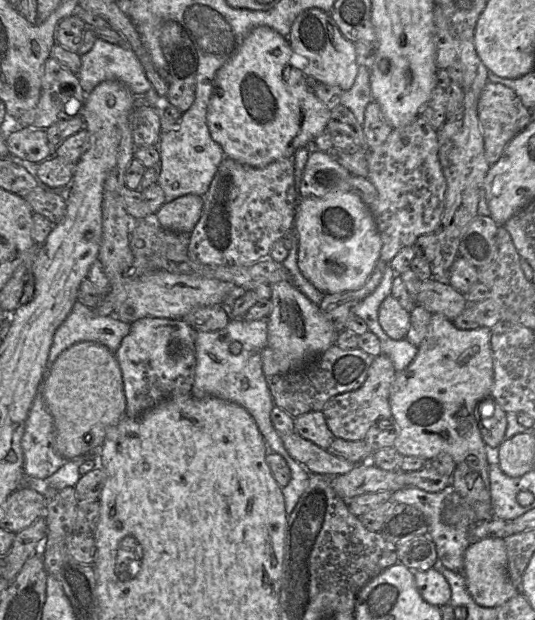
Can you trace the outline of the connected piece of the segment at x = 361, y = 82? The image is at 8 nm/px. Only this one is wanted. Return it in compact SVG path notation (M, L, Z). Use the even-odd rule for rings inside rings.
M359 66L354 84L348 91L343 91L340 104L347 107L363 126L365 109L372 100L370 70L365 66Z

